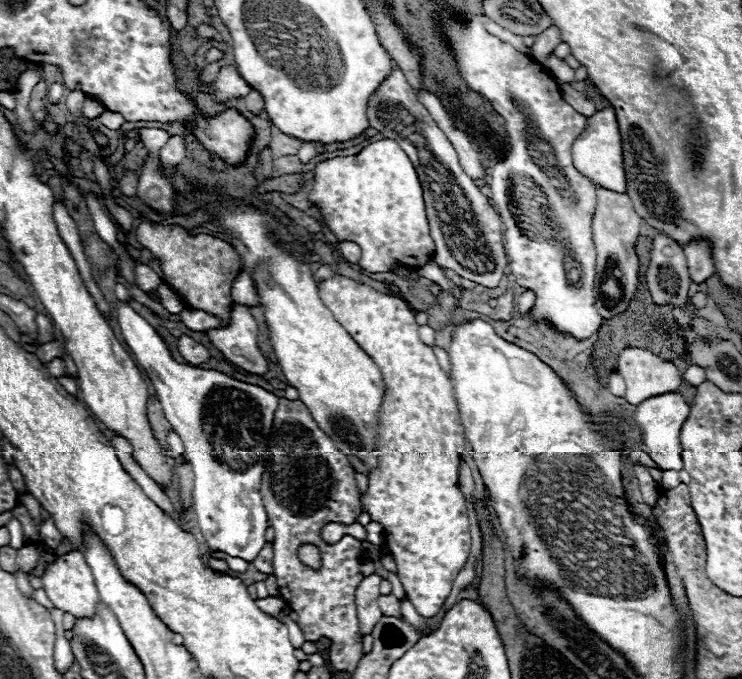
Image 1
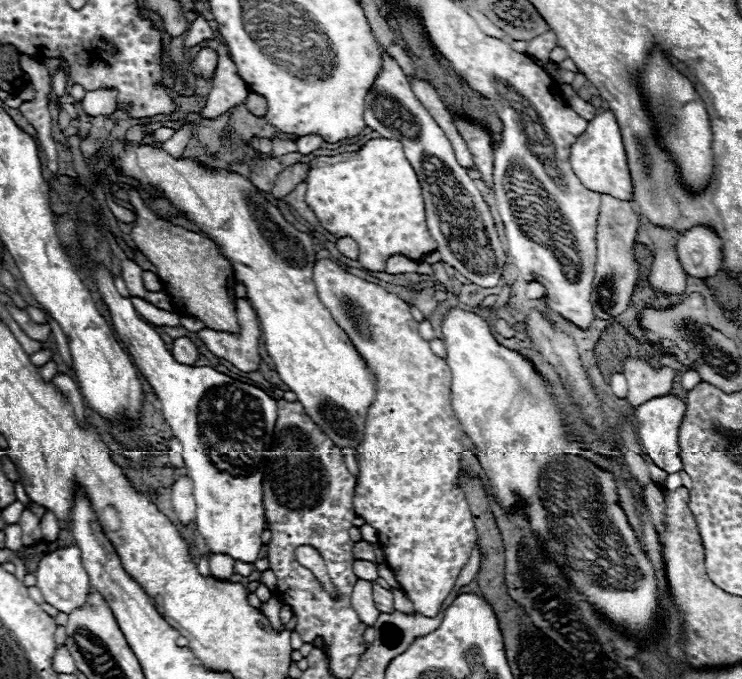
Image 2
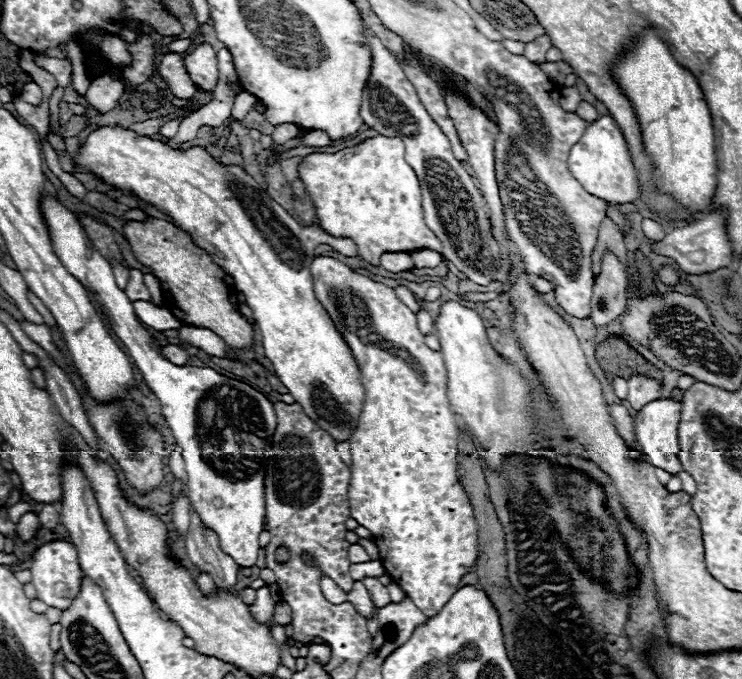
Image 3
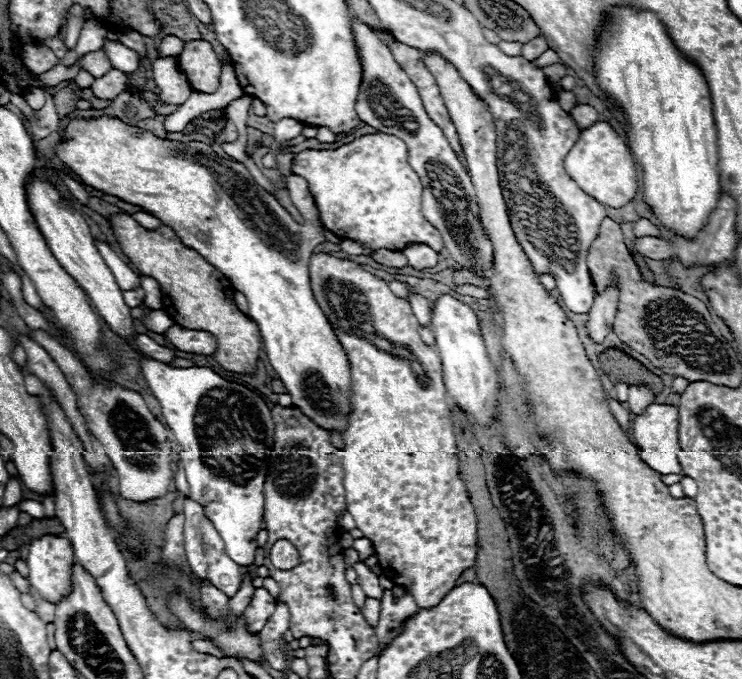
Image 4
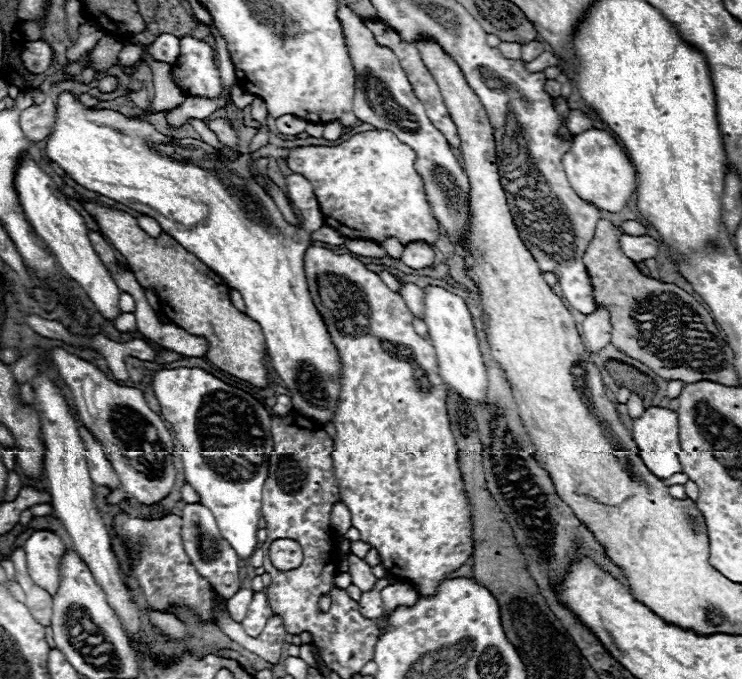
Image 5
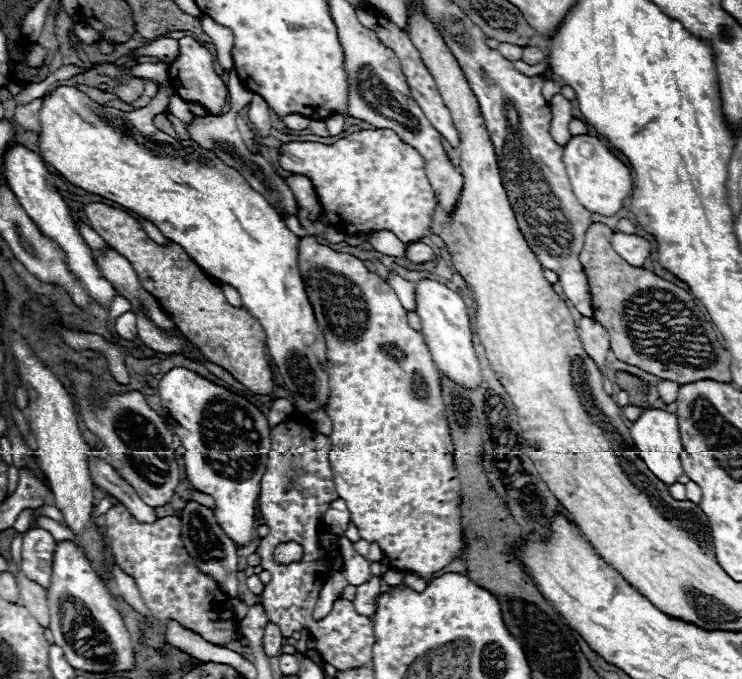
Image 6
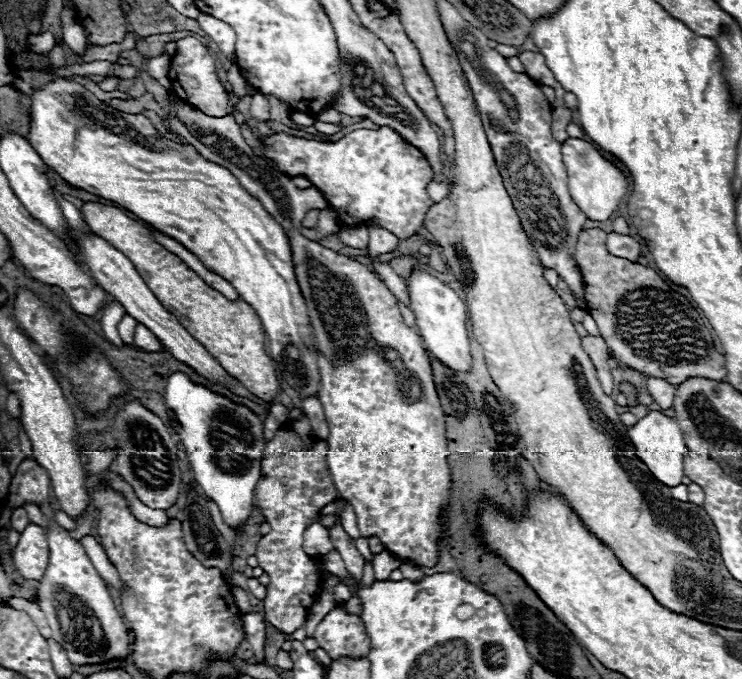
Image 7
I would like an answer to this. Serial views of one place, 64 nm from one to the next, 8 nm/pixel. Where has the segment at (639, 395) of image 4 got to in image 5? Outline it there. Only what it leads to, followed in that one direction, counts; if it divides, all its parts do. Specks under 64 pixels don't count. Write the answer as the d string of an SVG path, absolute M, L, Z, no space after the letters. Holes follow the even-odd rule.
M636 394L630 396L630 400L626 402L626 408L628 408L628 416L634 418L634 420L640 418L640 414L644 412L644 404L642 404L642 400Z

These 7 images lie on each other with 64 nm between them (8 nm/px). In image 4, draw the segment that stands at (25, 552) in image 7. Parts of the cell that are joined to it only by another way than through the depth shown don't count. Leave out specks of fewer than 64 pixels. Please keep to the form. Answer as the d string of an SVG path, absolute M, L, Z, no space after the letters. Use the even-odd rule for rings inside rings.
M46 534L32 540L26 558L30 584L50 602L60 602L70 590L72 560L74 550L66 538Z

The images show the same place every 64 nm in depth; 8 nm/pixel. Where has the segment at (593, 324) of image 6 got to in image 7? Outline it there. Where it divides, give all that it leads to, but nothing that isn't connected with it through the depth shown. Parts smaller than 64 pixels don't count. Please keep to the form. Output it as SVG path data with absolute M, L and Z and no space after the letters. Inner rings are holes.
M582 338L582 348L584 352L590 356L594 368L596 368L596 376L598 382L604 390L606 396L612 396L614 392L614 384L612 384L612 376L610 376L610 366L608 366L608 346L604 342L604 338Z

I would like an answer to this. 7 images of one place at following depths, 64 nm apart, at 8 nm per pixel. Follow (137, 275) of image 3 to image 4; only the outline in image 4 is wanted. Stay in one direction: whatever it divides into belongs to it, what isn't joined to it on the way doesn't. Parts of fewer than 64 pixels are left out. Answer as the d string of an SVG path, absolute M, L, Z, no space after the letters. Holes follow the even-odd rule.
M138 288L136 292L134 290L126 290L122 296L124 296L124 302L126 302L128 308L136 308L140 304L140 300L144 300L144 290L142 288Z

